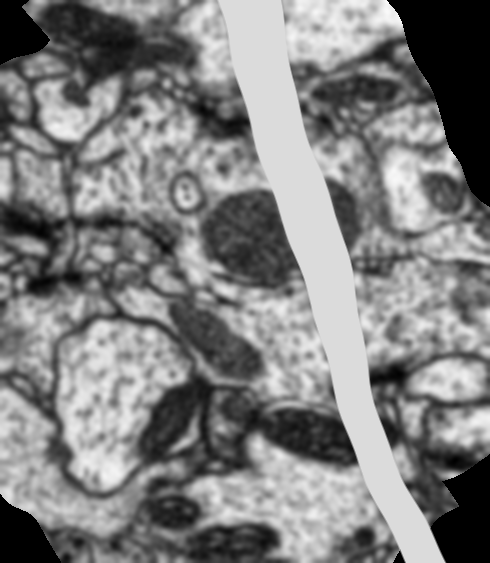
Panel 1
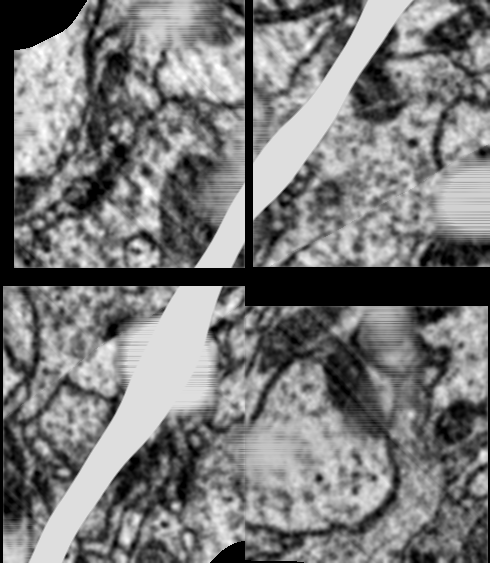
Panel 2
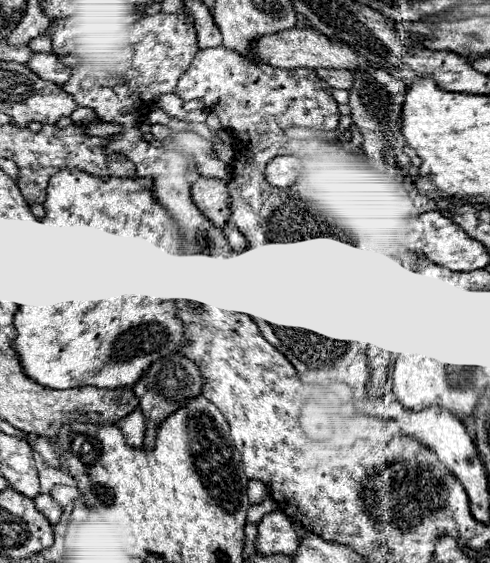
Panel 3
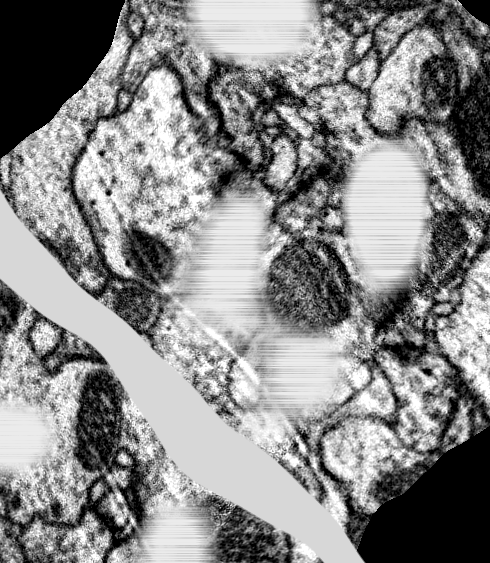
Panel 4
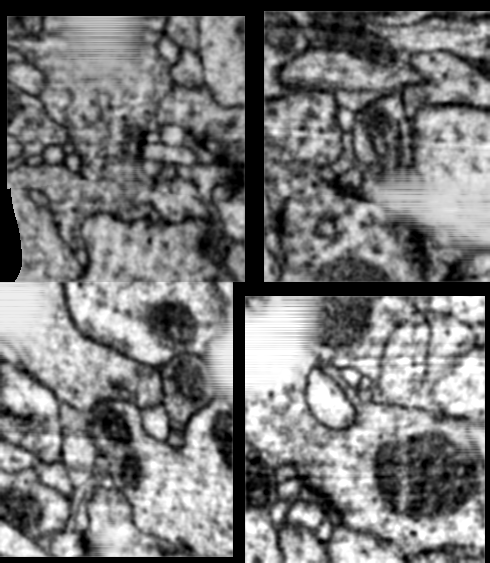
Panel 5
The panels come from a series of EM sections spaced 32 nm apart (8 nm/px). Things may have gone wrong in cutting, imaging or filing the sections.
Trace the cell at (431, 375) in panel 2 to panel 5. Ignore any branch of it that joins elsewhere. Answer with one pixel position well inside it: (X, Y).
(156, 422)

